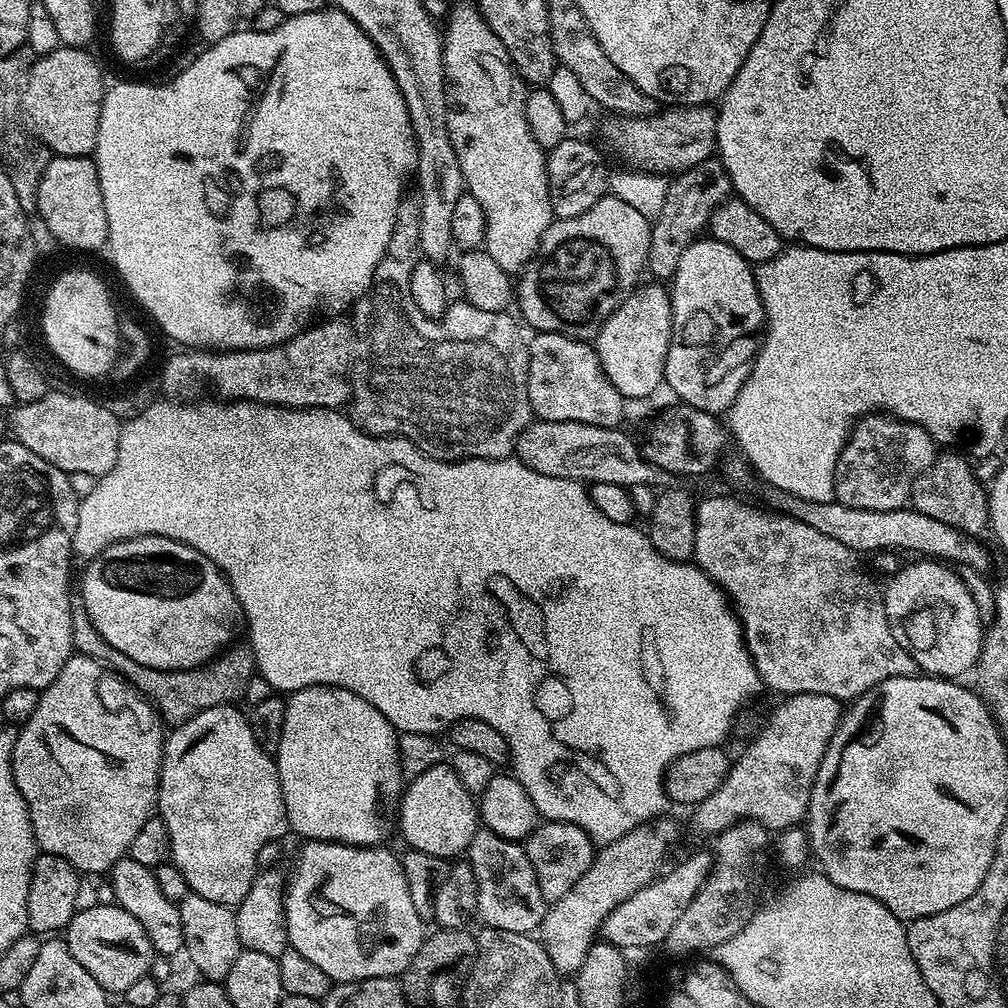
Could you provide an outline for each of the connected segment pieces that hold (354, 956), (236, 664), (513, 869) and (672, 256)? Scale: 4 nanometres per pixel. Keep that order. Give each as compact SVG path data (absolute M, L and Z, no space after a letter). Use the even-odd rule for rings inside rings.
M310 840L303 846L296 873L290 876L284 893L284 917L291 948L314 962L334 982L403 974L424 944L426 924L414 911L401 857L395 856L388 846L340 844L337 840Z
M80 602L73 603L72 606L72 642L79 655L94 658L115 675L127 680L129 685L156 709L161 721L168 726L184 724L202 710L210 710L214 706L235 705L236 699L239 701L243 697L246 682L250 682L250 678L257 675L256 659L251 643L248 642L233 643L201 668L167 672L136 664L134 658L126 658L126 654L114 650L110 642L106 642L106 638L98 634L98 630L90 622L88 611Z
M480 826L477 827L474 838L470 838L466 860L472 865L478 886L476 916L481 920L479 923L498 930L535 933L544 921L549 905L542 890L538 890L538 878L534 878L534 866L530 866L530 858L523 843L519 840L507 840Z
M719 158L704 160L698 166L679 173L673 180L676 181L669 188L667 185L663 193L659 214L651 221L652 237L646 268L660 282L671 281L678 270L678 258L682 258L692 241L707 229L712 212L729 199L732 192L732 183Z

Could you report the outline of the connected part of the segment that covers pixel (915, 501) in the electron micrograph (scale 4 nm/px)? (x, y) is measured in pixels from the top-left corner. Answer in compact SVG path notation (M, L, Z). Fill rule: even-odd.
M941 451L937 455L936 461L912 483L910 504L917 512L926 514L930 518L938 518L938 522L946 522L951 528L957 528L959 532L964 532L970 537L980 538L983 537L983 532L987 533L990 528L988 522L988 493L985 485L982 486L976 481L976 472L968 465L970 463L969 457L964 454L959 456L956 452L959 451Z

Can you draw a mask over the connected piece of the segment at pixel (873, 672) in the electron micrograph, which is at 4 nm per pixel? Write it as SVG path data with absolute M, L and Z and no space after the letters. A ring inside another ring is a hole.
M708 496L704 501L696 504L696 529L694 530L694 550L692 555L696 567L701 568L712 581L724 591L728 597L739 621L744 638L744 647L752 656L754 666L760 675L761 685L765 689L773 688L784 696L793 696L799 692L806 694L822 694L832 696L841 702L851 702L857 696L861 696L866 690L870 690L875 684L881 684L883 680L889 680L892 676L915 676L918 669L914 658L894 638L894 634L888 625L888 615L884 605L884 594L881 585L876 585L870 577L864 573L860 565L861 557L850 546L842 546L835 538L814 530L814 526L806 526L806 522L796 520L792 516L773 514L763 507L751 508L740 500L734 500L728 496Z

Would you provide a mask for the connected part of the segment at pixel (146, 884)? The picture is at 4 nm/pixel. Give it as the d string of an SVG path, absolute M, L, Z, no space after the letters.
M125 858L119 860L110 870L110 883L114 890L114 898L120 908L134 914L134 918L142 922L142 930L146 930L150 938L153 953L164 958L175 957L175 952L179 953L184 947L180 909L173 901L166 898L166 894L162 894L155 871L142 866L142 862Z

